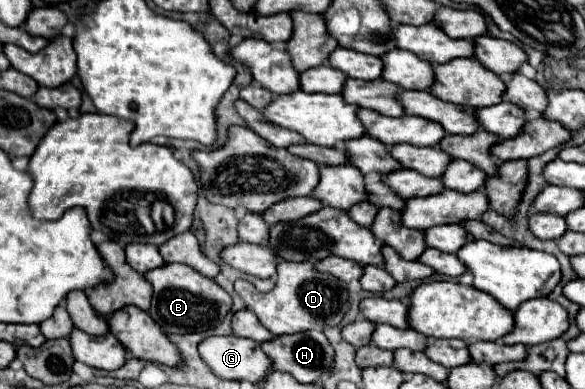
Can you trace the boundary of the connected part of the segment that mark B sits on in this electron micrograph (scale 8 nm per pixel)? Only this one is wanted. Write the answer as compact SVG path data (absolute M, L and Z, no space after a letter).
M182 263L162 265L150 273L144 273L144 277L154 287L154 297L148 313L168 335L208 331L210 327L216 327L226 317L232 305L232 297L220 285L216 285L212 279L196 273L192 267Z

